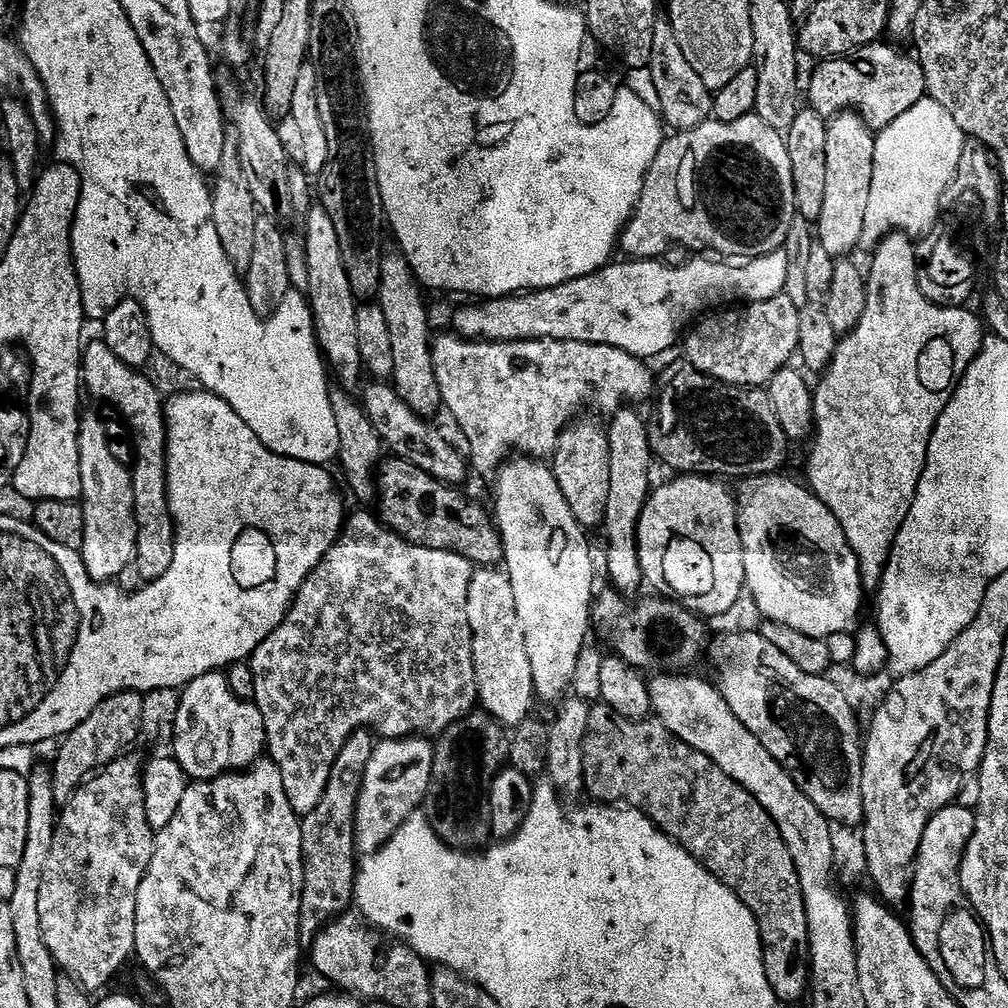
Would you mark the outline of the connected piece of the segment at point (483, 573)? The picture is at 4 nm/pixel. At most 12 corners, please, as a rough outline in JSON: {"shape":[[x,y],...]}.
{"shape":[[473,571],[476,695],[511,730],[533,715],[534,674],[507,571]]}

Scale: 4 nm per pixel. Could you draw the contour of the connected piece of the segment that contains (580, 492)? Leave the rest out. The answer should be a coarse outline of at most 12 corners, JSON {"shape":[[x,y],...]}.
{"shape":[[568,425],[550,464],[570,514],[599,529],[610,495],[605,425]]}

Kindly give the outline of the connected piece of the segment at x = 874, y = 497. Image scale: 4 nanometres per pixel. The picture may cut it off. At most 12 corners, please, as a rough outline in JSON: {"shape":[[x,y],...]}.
{"shape":[[871,253],[812,397],[807,487],[879,589],[934,426],[986,339]]}

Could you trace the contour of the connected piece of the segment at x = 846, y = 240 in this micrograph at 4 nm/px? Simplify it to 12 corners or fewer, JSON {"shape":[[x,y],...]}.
{"shape":[[855,112],[828,120],[818,243],[833,258],[860,248],[873,129]]}

